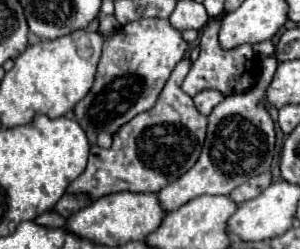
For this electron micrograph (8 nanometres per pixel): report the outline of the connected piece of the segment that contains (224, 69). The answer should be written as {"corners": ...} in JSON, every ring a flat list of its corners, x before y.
{"corners":[[222,17,212,19,200,35,200,57,192,63,190,73,186,75,182,89,184,93,188,93,190,97,194,97,198,91,202,89,218,89,224,95,232,95,232,93,246,93,254,87,256,83,256,57,252,51,252,45,242,45,242,47,234,47,234,51,222,51,222,47,218,47,218,23]]}

